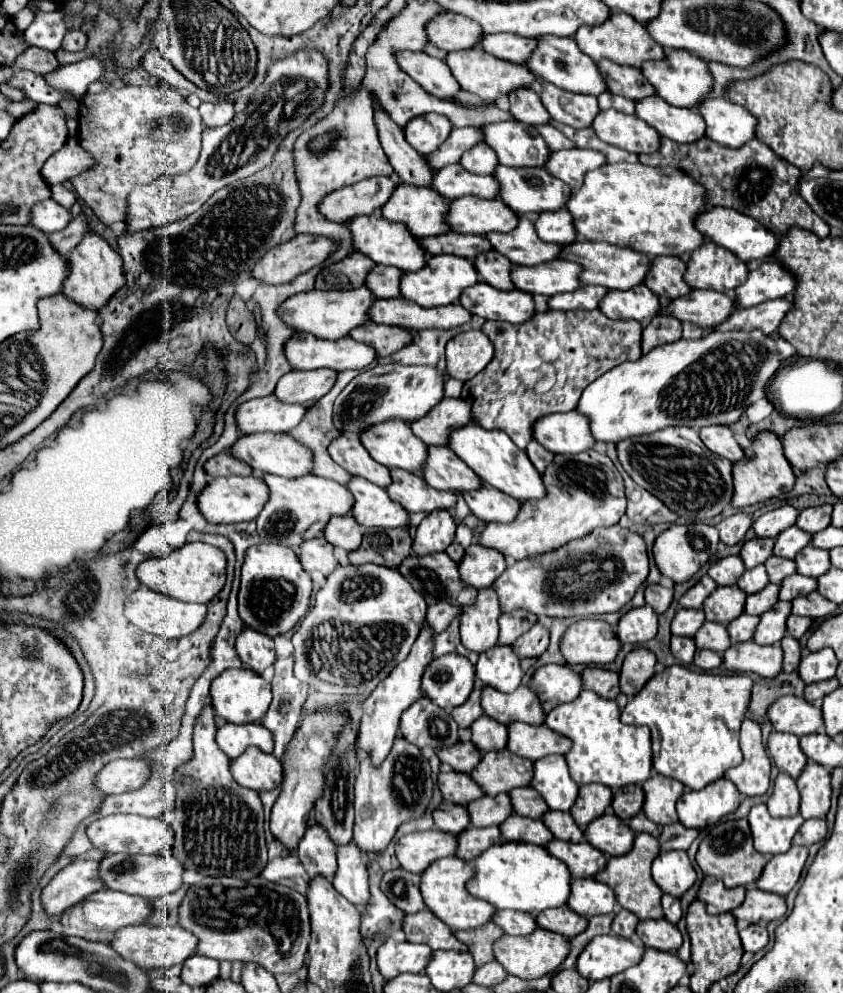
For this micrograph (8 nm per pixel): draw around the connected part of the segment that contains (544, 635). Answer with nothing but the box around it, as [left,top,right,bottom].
[512,623,550,659]

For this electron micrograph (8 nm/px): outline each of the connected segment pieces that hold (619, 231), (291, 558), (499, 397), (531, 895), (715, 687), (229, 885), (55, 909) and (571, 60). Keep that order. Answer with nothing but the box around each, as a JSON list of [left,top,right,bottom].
[[566,163,708,257],[238,543,312,637],[462,309,642,449],[468,843,572,915],[622,665,752,789],[180,877,310,975],[42,859,104,915],[528,37,608,97]]

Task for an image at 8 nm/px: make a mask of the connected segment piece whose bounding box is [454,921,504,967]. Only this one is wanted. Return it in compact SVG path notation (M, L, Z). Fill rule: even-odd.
M490 921L490 923L486 923L486 927L482 927L482 929L478 927L478 931L456 931L454 935L458 941L462 941L470 947L476 967L482 967L494 959L492 945L494 945L494 941L498 941L504 935L504 931L498 929L498 925L494 925Z

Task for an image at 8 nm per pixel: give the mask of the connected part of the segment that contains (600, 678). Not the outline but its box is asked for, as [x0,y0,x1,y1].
[582,667,620,699]

